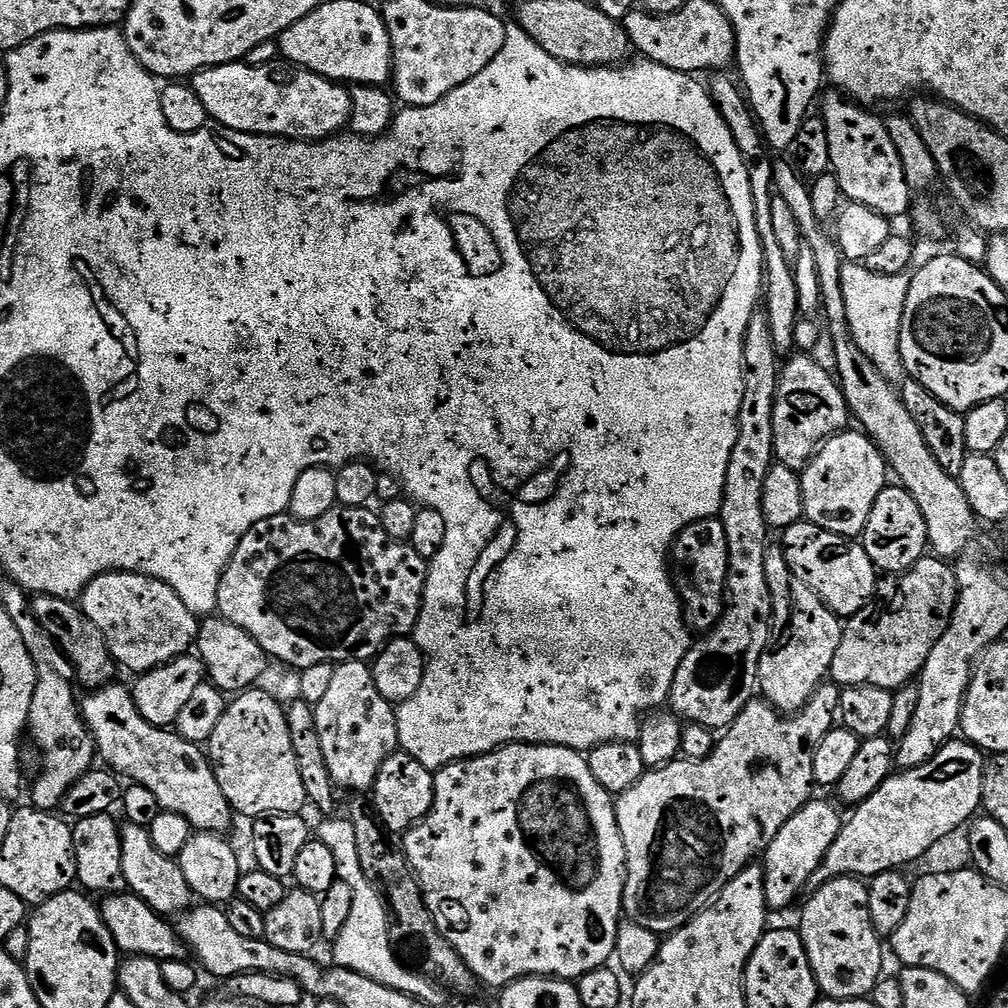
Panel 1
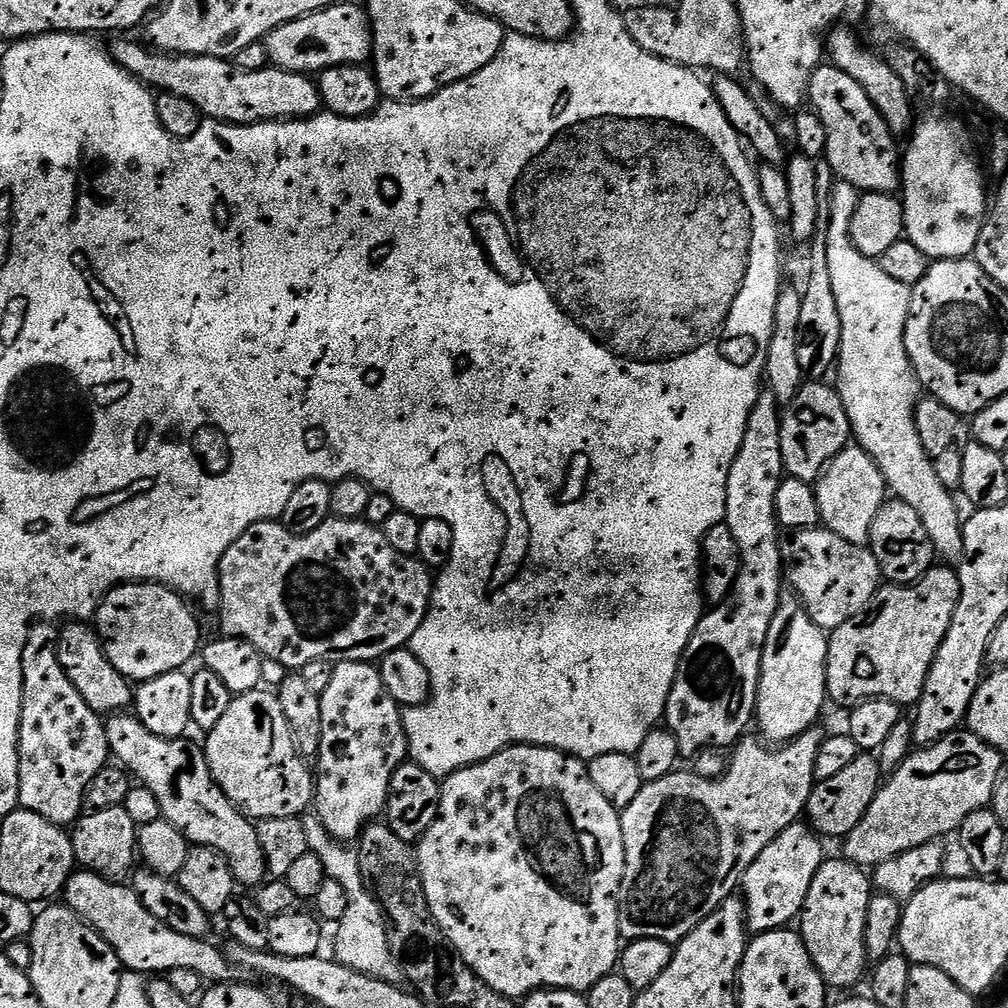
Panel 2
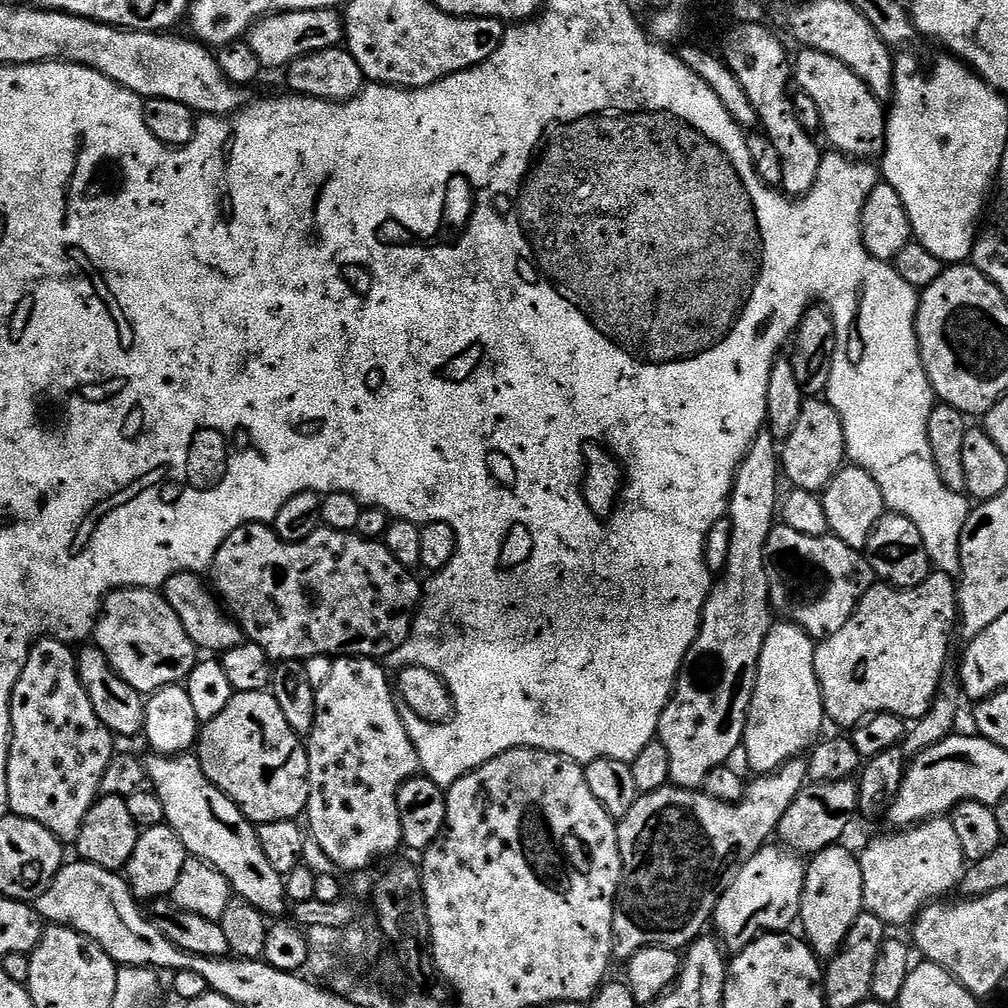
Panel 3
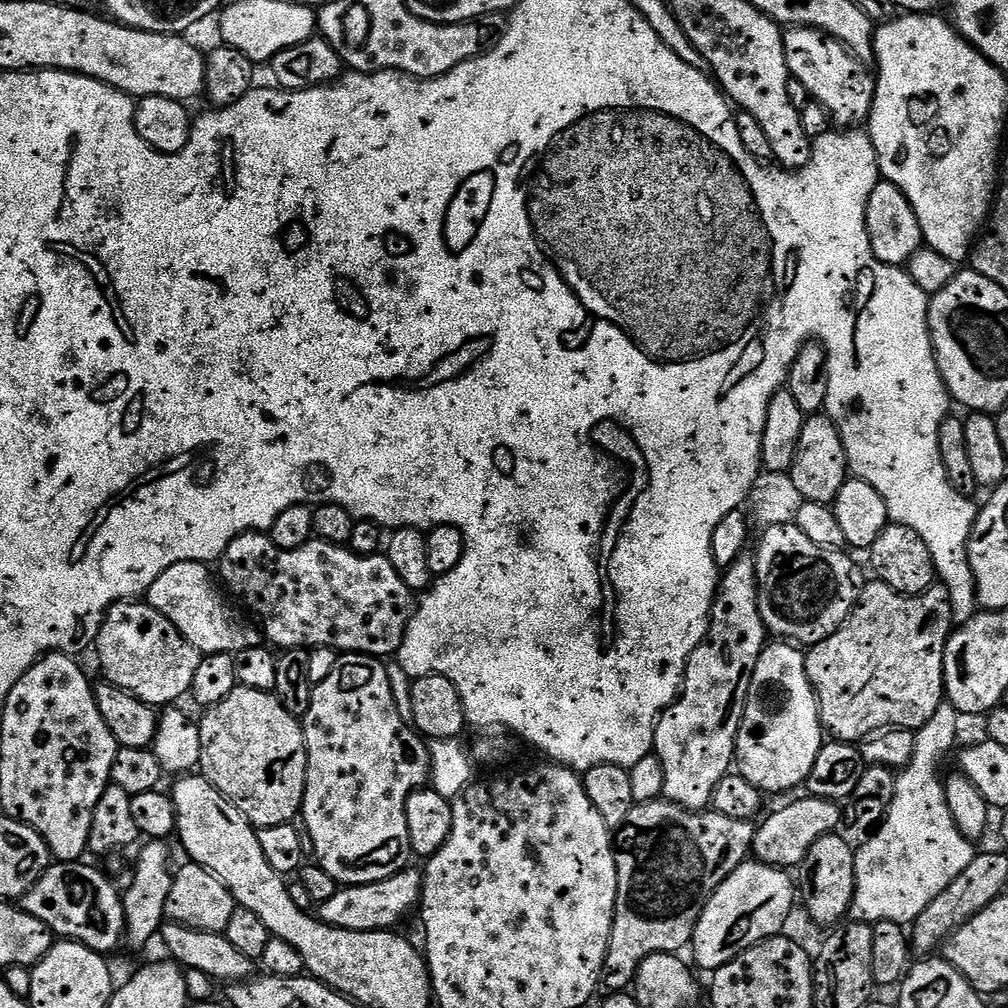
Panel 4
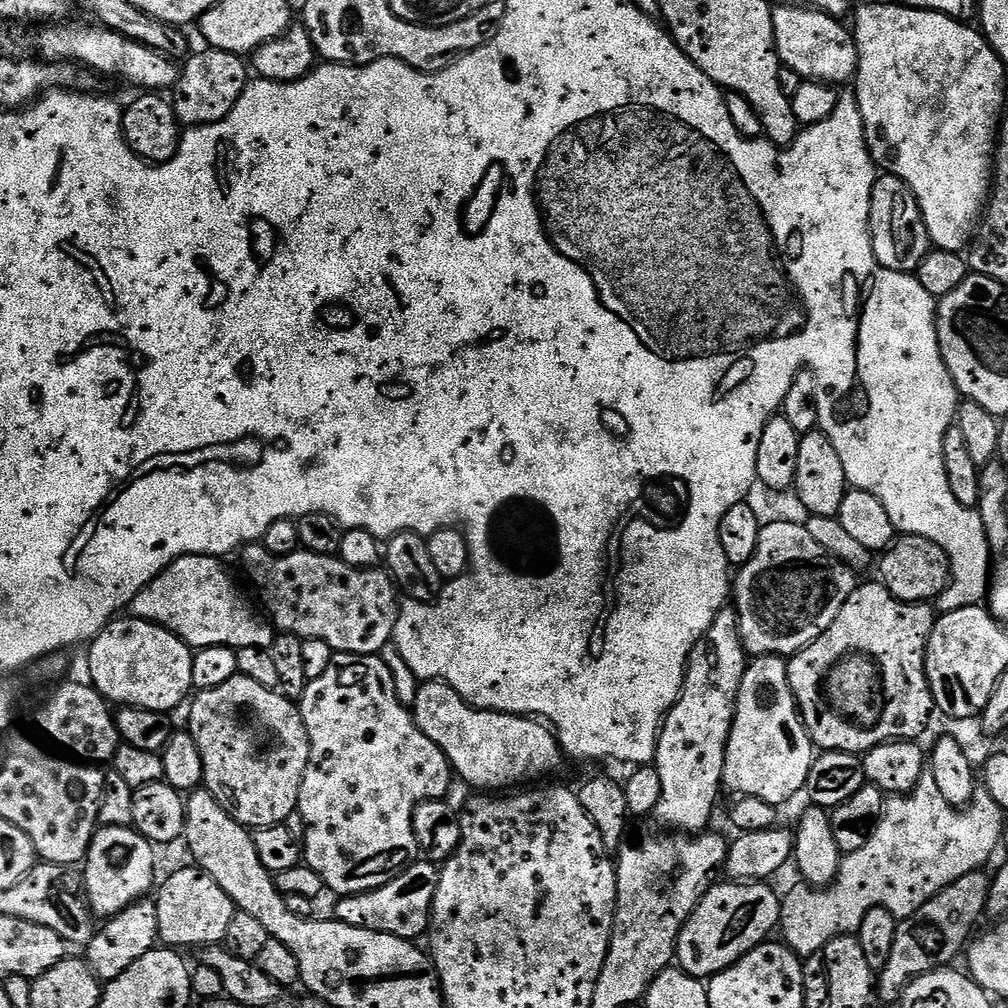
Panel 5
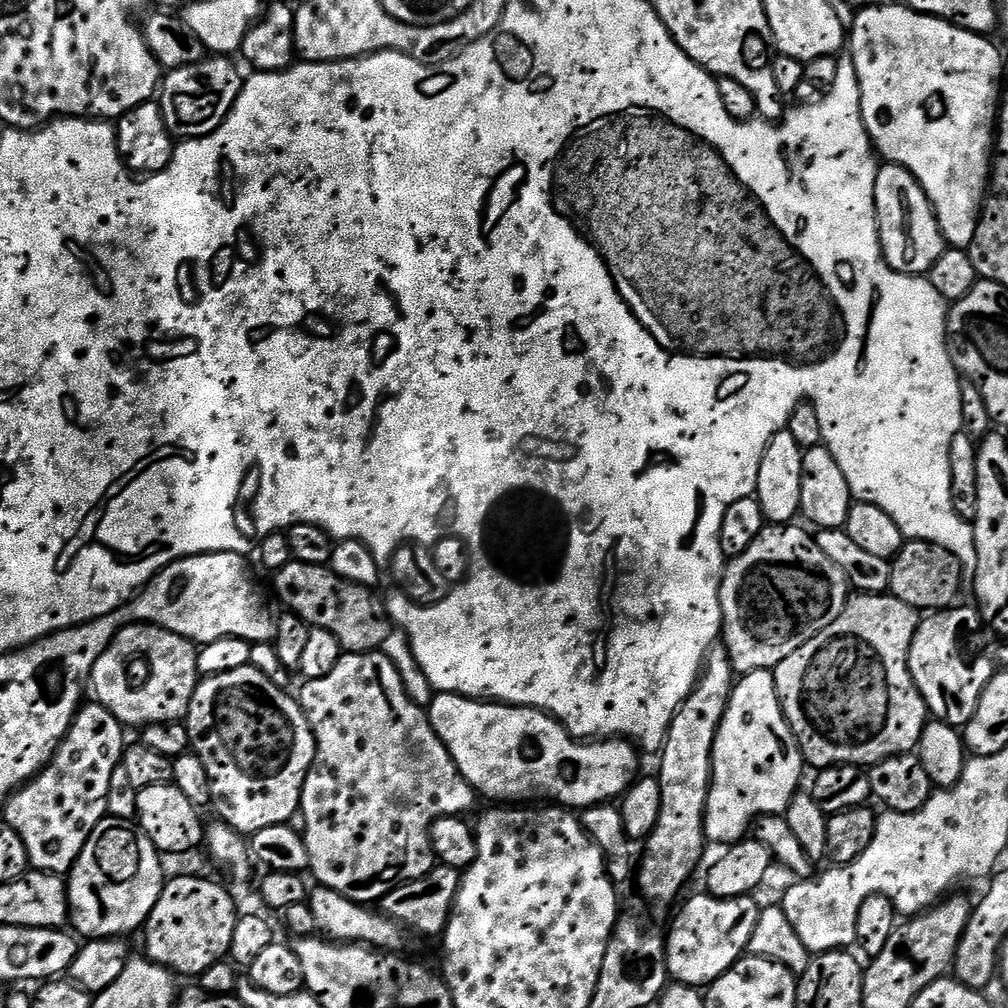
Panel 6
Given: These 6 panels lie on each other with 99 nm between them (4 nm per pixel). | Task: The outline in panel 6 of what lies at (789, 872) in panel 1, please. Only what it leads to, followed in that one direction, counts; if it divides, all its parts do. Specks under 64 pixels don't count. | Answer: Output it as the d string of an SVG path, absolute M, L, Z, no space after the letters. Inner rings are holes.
M701 894L690 897L681 906L664 941L664 961L675 983L707 986L726 974L749 951L748 944L762 909L752 899L746 895L720 900L717 896Z

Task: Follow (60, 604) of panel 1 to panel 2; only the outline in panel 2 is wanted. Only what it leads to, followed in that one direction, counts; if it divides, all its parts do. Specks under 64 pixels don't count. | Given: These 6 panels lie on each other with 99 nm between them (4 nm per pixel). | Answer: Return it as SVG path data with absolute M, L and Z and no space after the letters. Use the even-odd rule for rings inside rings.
M69 621L61 627L59 660L66 674L74 682L75 689L82 695L90 710L108 718L113 714L124 714L133 707L134 688L125 676L110 662L104 649L104 641L95 627L83 621Z

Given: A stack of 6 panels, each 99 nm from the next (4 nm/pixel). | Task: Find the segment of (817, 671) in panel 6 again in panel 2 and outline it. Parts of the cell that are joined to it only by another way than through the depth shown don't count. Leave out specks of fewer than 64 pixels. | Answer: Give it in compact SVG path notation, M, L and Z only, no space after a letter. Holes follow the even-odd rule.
M933 566L921 580L917 580L915 584L888 584L881 586L876 591L876 597L872 603L868 605L863 616L855 616L850 618L850 622L842 622L842 626L831 629L828 637L828 661L826 662L826 682L828 683L828 700L831 703L845 704L851 706L860 703L861 700L873 700L875 696L878 698L886 698L901 706L915 706L920 700L922 694L922 686L926 686L926 674L930 674L930 666L934 662L934 658L938 654L938 646L942 646L942 638L946 638L946 630L950 630L950 622L954 618L954 610L960 601L960 574L955 567L944 566L948 568L940 568Z

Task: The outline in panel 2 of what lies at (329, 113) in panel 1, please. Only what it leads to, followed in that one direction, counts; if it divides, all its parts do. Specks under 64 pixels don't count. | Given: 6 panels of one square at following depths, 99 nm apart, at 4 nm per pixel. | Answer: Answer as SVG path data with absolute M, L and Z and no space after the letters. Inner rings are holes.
M116 38L110 47L110 55L118 66L122 66L131 76L141 80L153 90L178 94L181 98L194 102L201 117L219 120L222 124L261 124L267 120L303 120L321 111L320 92L311 75L302 72L287 72L271 66L262 70L247 72L237 68L231 59L219 56L177 56L167 52L153 50L147 43L139 44L136 40Z

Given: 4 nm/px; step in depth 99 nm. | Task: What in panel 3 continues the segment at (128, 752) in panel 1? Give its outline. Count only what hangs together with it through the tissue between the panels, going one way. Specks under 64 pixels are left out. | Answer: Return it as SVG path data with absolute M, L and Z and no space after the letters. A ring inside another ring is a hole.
M152 754L149 757L146 767L151 791L162 802L164 819L168 827L175 830L189 857L205 860L210 867L217 868L232 884L235 895L255 906L265 917L276 918L272 916L278 915L285 904L282 899L282 878L278 870L270 866L266 854L262 854L257 825L244 817L240 807L226 793L208 781L196 755Z

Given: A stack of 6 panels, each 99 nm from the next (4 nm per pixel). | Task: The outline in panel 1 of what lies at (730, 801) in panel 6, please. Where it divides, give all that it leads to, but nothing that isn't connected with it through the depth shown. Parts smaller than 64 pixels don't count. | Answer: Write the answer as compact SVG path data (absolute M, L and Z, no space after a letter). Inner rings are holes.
M770 554L766 558L766 574L768 575L768 582L772 585L772 632L768 636L766 646L762 650L760 655L760 675L758 677L758 692L763 699L767 700L777 712L781 714L791 714L799 712L800 709L806 706L806 702L810 702L810 698L816 692L816 689L821 684L825 683L829 679L832 671L832 663L834 662L834 654L838 650L838 642L842 642L842 634L844 633L844 624L841 617L835 616L828 607L824 605L824 600L819 594L811 588L804 580L801 580L799 576L795 575L788 564L785 562L783 555Z

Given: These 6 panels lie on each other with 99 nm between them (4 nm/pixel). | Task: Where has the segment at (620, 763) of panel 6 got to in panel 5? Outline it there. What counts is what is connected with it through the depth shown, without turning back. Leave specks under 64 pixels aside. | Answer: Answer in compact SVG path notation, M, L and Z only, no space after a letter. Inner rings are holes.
M439 680L421 683L417 690L417 700L410 711L416 717L418 730L430 738L446 754L453 773L463 783L476 790L512 790L523 780L536 782L539 776L548 776L562 761L562 749L547 723L536 718L515 716L509 712L490 712L486 708L474 708L467 704L449 684Z

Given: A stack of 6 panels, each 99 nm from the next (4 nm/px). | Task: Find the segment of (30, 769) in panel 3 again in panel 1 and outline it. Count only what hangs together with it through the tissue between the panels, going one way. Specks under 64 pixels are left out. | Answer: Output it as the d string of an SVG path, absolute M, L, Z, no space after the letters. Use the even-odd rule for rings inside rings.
M30 626L20 632L20 640L26 642L30 658L36 664L34 698L30 702L27 731L40 751L40 773L32 784L31 807L40 812L55 813L63 805L66 794L87 772L93 771L98 753L92 731L84 724L84 713L78 696L72 693L73 681L63 676L52 665L52 660L61 659L62 653L55 638L44 626Z

